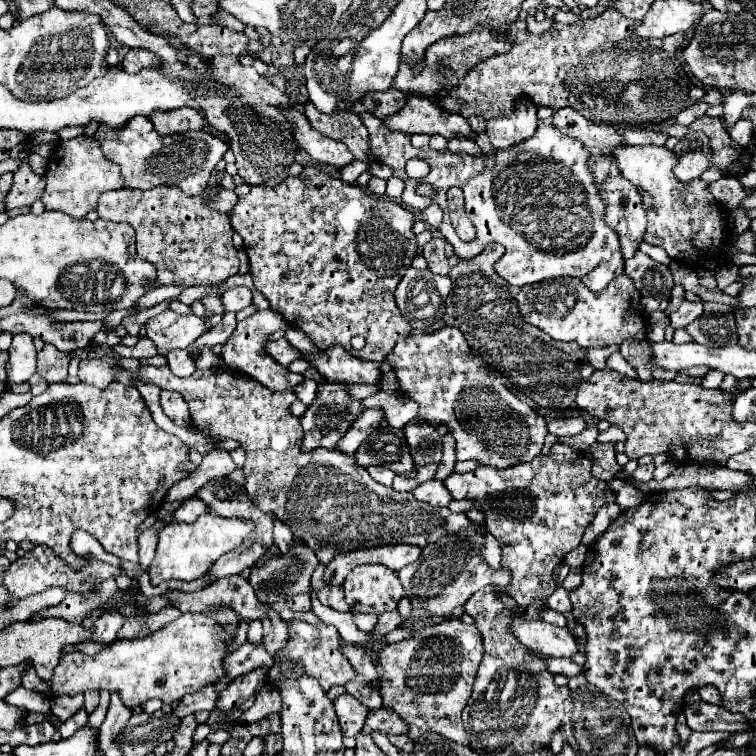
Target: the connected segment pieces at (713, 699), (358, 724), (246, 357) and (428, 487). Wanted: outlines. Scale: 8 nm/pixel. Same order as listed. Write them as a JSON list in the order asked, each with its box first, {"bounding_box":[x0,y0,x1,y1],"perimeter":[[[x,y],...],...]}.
[{"bounding_box":[699,686,721,704],"perimeter":[[[703,686],[703,688],[699,690],[699,694],[701,694],[701,700],[703,700],[703,702],[721,704],[721,694],[719,694],[719,690],[713,688],[713,686]]]},{"bounding_box":[333,694,369,736],"perimeter":[[[341,694],[333,704],[335,704],[335,710],[337,710],[341,732],[345,736],[357,736],[363,730],[363,724],[365,724],[365,718],[369,714],[369,708],[363,706],[351,694]]]},{"bounding_box":[221,310,305,392],"perimeter":[[[259,310],[253,316],[249,316],[247,320],[239,322],[235,332],[231,334],[231,338],[225,342],[221,357],[233,372],[241,372],[247,374],[251,378],[255,378],[257,382],[261,382],[263,386],[267,386],[269,390],[275,392],[283,392],[289,388],[295,388],[297,384],[301,384],[305,380],[303,374],[293,374],[289,372],[285,366],[281,366],[277,360],[273,360],[267,352],[265,352],[265,344],[267,344],[267,336],[271,336],[275,330],[285,330],[289,324],[273,310]]]},{"bounding_box":[413,480,451,506],"perimeter":[[[429,480],[429,482],[419,484],[413,490],[413,496],[421,502],[431,504],[431,506],[449,506],[449,502],[451,502],[449,490],[445,488],[443,480]]]}]

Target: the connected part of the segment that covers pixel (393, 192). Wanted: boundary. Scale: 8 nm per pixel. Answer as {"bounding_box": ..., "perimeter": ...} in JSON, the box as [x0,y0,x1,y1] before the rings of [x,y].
{"bounding_box":[387,176,405,200],"perimeter":[[[395,176],[387,180],[387,196],[389,196],[391,200],[399,200],[403,188],[405,188],[405,182],[403,182],[403,180],[399,180],[399,178],[395,178]]]}

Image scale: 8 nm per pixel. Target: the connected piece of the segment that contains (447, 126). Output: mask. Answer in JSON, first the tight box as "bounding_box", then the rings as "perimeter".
{"bounding_box":[385,96,477,140],"perimeter":[[[411,96],[403,110],[385,118],[385,126],[391,130],[401,130],[405,134],[439,134],[447,140],[469,138],[475,140],[477,134],[471,130],[469,122],[461,114],[445,112],[431,100]]]}

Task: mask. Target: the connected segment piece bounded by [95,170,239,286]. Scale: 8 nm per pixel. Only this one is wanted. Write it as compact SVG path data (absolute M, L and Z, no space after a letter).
M225 170L217 174L215 188L205 188L199 196L185 196L177 186L157 186L151 190L109 190L101 194L95 210L99 218L129 222L135 228L139 256L157 266L155 286L221 284L239 272L237 250L231 242L233 228L229 214L215 212L209 206L209 200L223 190L223 176Z

